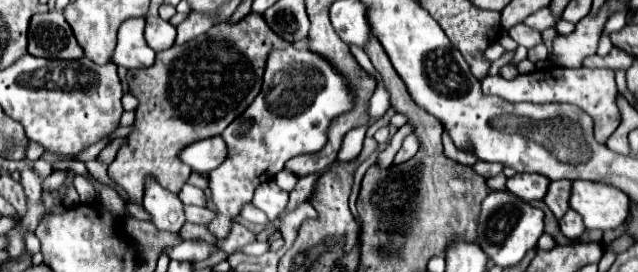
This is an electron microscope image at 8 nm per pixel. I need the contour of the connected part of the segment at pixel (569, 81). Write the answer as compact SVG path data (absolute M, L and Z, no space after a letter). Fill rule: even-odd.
M544 67L528 75L518 75L506 81L500 75L488 75L482 81L484 95L498 95L510 103L532 101L532 103L572 103L582 107L594 119L594 137L598 143L606 139L620 125L620 111L616 107L616 81L612 69L566 69L566 67Z

